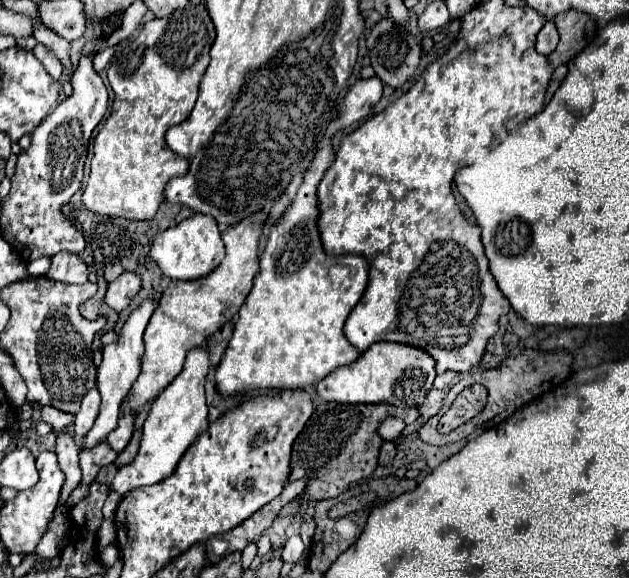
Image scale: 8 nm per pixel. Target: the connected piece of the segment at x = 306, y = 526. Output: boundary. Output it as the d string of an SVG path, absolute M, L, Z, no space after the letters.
M310 518L307 520L304 520L303 522L306 523L301 523L301 527L300 527L300 536L304 542L304 544L306 544L306 550L304 551L304 554L309 554L310 552L310 544L312 542L312 538L313 538L313 534L316 528L316 523L314 523L314 519Z

